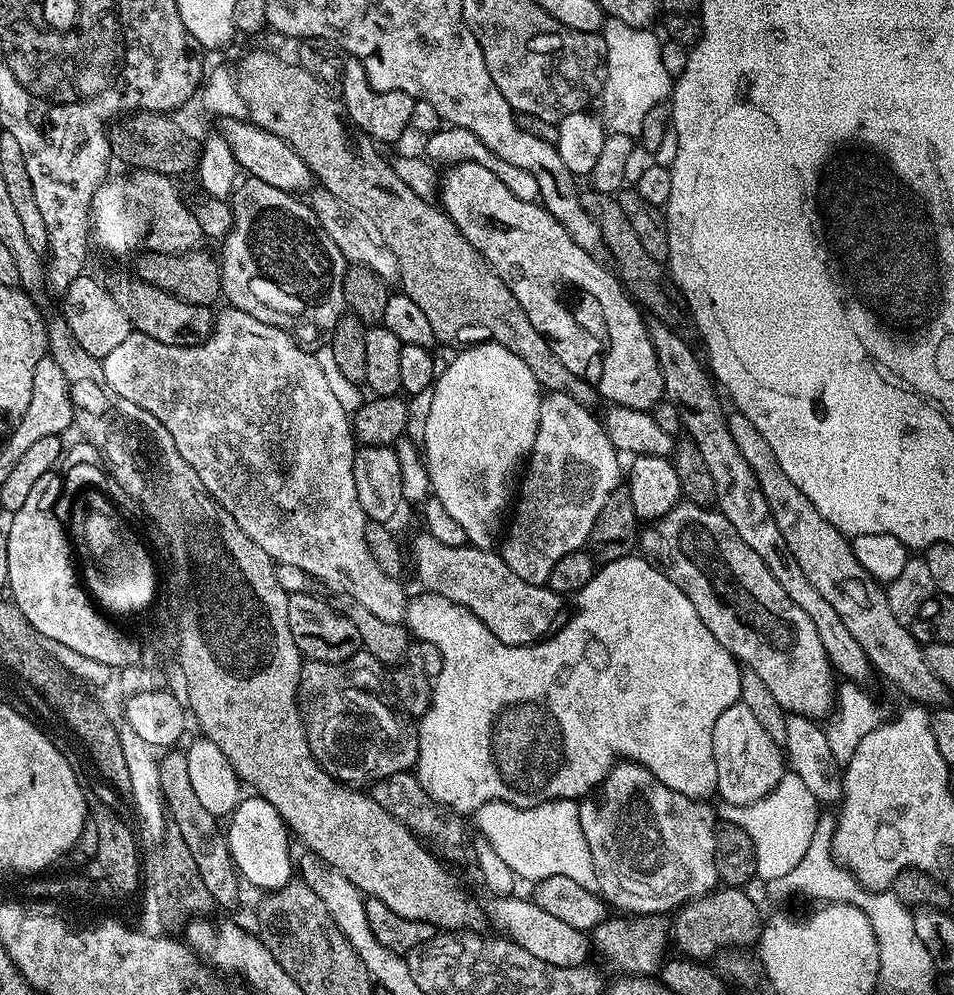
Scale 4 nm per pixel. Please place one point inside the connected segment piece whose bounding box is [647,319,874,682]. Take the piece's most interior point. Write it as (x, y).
(689, 387)

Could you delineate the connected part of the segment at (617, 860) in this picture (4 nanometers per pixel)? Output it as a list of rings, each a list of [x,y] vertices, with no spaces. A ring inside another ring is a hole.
[[[617,762],[612,765],[612,769],[604,776],[604,781],[597,785],[594,791],[583,797],[579,801],[580,805],[580,825],[582,834],[586,838],[586,846],[590,846],[590,858],[594,862],[594,874],[596,875],[596,888],[599,895],[603,897],[609,905],[621,908],[624,914],[639,914],[651,916],[653,914],[671,913],[679,909],[690,900],[695,900],[697,896],[706,896],[717,887],[716,859],[714,858],[714,842],[716,841],[716,829],[718,827],[718,816],[711,808],[711,803],[686,798],[686,794],[678,794],[678,790],[670,790],[670,786],[662,786],[650,770],[646,770],[642,765],[635,762]]]

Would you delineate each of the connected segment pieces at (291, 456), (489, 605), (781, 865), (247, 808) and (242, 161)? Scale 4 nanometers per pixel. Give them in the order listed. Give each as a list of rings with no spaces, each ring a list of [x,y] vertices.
[[[228,306],[225,309],[225,312],[215,313],[212,333],[208,335],[208,339],[194,346],[170,346],[141,332],[132,331],[126,342],[121,342],[116,349],[110,350],[110,354],[102,357],[106,382],[110,390],[122,394],[122,398],[134,402],[134,406],[150,410],[150,414],[154,414],[154,418],[158,418],[158,422],[162,422],[162,426],[170,430],[170,438],[174,438],[178,454],[182,454],[182,458],[186,458],[186,462],[194,466],[194,474],[198,474],[208,493],[218,501],[221,508],[225,508],[232,515],[234,522],[238,522],[242,534],[246,534],[250,542],[258,542],[258,546],[262,546],[262,550],[266,550],[266,554],[270,554],[272,560],[277,564],[298,566],[298,570],[318,578],[323,582],[325,589],[333,593],[350,594],[350,598],[366,606],[366,610],[382,618],[382,622],[401,623],[408,615],[409,593],[404,593],[403,586],[399,584],[401,581],[397,577],[382,574],[382,566],[374,562],[370,546],[366,546],[366,526],[370,521],[358,502],[358,489],[354,487],[354,454],[358,441],[352,431],[350,414],[342,406],[342,402],[334,398],[334,393],[326,383],[326,374],[322,374],[322,366],[318,366],[315,355],[309,349],[300,347],[292,333],[283,332],[278,326],[270,326],[266,322],[258,322],[258,318],[237,308]]]
[[[427,530],[421,531],[421,536],[413,538],[410,564],[411,567],[412,564],[416,567],[416,576],[421,584],[419,587],[423,591],[432,592],[434,595],[448,598],[456,605],[464,606],[504,645],[533,644],[549,635],[564,604],[564,598],[556,591],[550,590],[547,585],[524,582],[510,570],[510,566],[506,565],[503,556],[497,551],[469,544],[462,547],[445,546]]]
[[[785,774],[778,786],[758,802],[746,806],[721,803],[719,807],[718,816],[723,823],[742,826],[742,830],[750,834],[750,842],[754,842],[756,876],[764,882],[782,878],[782,874],[794,870],[797,859],[806,854],[806,846],[810,846],[810,838],[814,838],[814,830],[821,823],[821,805],[800,777],[793,774]]]
[[[248,794],[227,817],[226,839],[232,867],[236,869],[245,885],[253,884],[261,888],[261,893],[276,892],[286,886],[290,879],[288,873],[288,840],[290,833],[284,819],[261,796]]]
[[[221,119],[219,124],[219,135],[223,136],[225,142],[232,148],[241,173],[258,178],[258,182],[267,182],[270,186],[278,186],[278,190],[293,194],[307,193],[313,187],[314,177],[310,166],[306,166],[300,155],[289,144],[282,142],[278,134],[270,134],[266,130],[257,128],[247,119]]]

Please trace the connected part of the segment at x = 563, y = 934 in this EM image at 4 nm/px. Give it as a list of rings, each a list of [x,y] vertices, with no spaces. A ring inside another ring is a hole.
[[[519,895],[492,896],[486,904],[486,920],[497,928],[497,933],[506,934],[507,939],[512,940],[526,954],[534,954],[534,958],[542,958],[542,962],[550,962],[550,966],[580,966],[585,963],[590,952],[590,940],[583,932],[579,932],[574,926],[566,926],[559,918],[553,918],[542,910],[530,898],[519,900]]]

